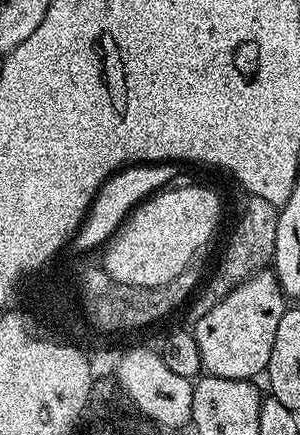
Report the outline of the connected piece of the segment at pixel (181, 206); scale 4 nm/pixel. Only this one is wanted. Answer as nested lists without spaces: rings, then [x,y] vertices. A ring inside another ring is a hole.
[[[188,184],[185,188],[168,186],[149,196],[138,204],[127,216],[103,249],[102,267],[116,284],[132,287],[166,286],[166,282],[178,278],[182,270],[191,262],[194,254],[202,247],[213,243],[212,235],[220,224],[220,196],[212,188],[203,188],[200,184]]]

